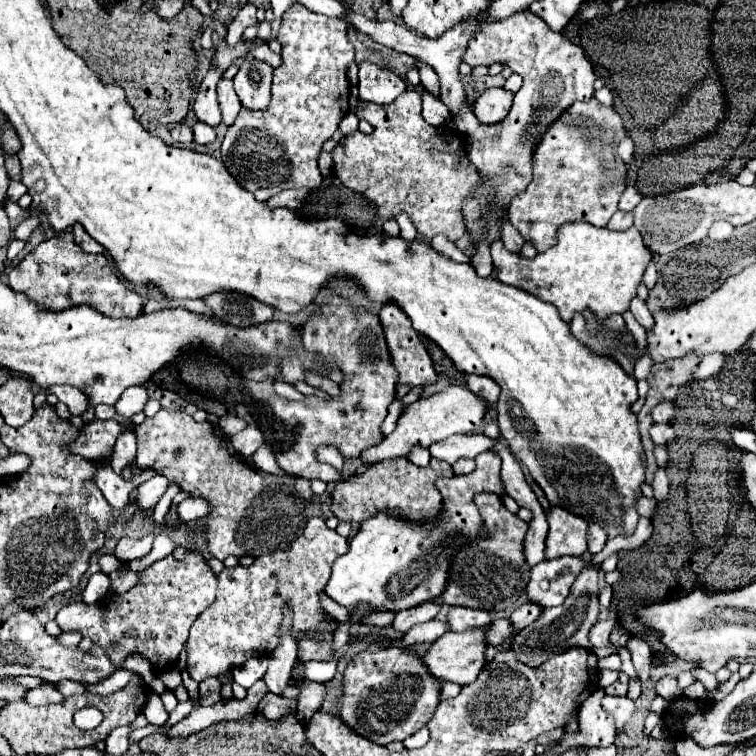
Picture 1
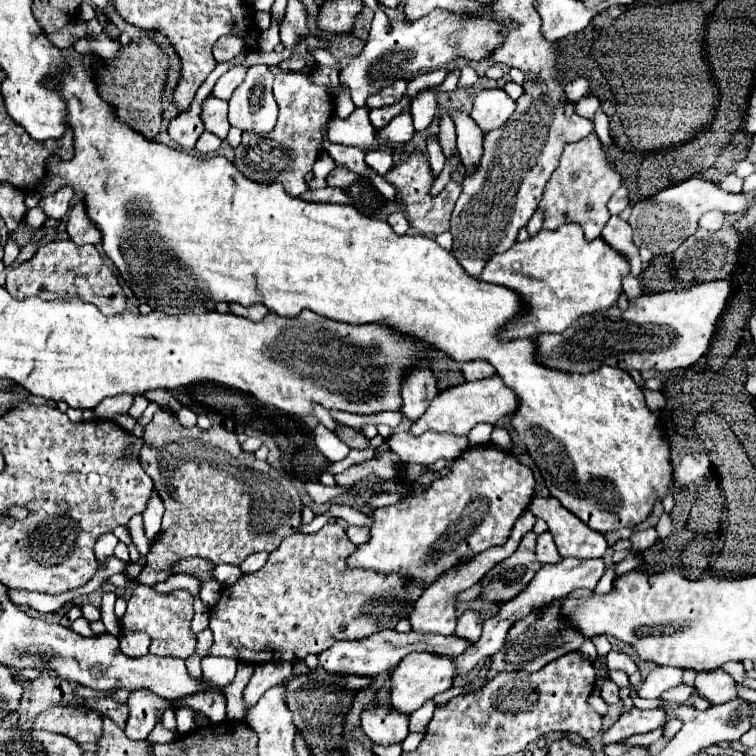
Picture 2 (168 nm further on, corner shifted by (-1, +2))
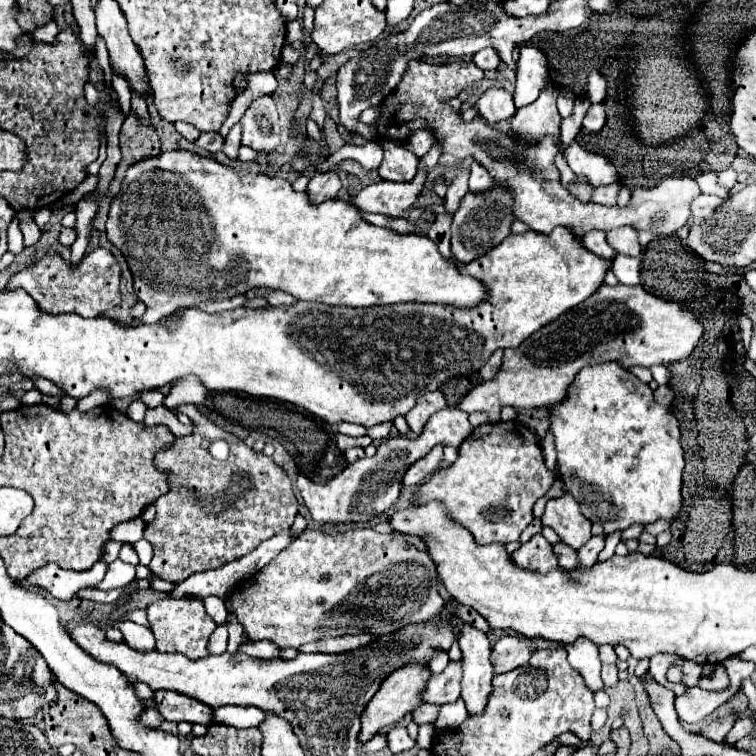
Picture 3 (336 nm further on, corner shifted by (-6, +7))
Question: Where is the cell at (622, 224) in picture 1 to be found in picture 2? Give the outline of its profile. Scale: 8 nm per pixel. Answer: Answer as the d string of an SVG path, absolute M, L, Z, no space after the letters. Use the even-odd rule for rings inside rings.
M613 215L607 225L603 227L603 233L601 237L611 245L615 247L617 251L621 251L623 255L629 257L629 263L631 263L631 275L641 275L643 273L643 265L641 265L641 259L639 259L639 249L633 245L631 241L631 225L623 219L619 219L617 215Z

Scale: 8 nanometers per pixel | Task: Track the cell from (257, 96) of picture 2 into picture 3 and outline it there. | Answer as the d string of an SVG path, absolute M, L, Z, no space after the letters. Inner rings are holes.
M262 96L254 100L240 122L244 126L242 130L244 146L250 146L252 150L266 154L272 154L280 148L278 110L272 96Z

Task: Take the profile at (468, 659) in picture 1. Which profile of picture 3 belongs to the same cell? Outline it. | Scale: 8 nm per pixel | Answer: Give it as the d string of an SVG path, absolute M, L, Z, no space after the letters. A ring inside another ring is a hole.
M408 664L404 668L398 668L392 672L380 686L380 690L372 696L372 700L366 704L362 716L360 716L360 732L358 740L368 742L372 740L384 726L394 726L398 720L406 716L406 712L412 712L416 706L420 706L420 696L426 686L426 680L430 678L428 666L418 666L418 664Z

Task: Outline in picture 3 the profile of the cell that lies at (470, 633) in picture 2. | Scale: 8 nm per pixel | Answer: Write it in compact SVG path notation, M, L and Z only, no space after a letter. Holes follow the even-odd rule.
M462 624L460 628L460 650L462 650L462 666L464 674L460 680L462 700L466 704L468 716L482 714L488 694L492 692L494 670L490 664L490 642L484 632L472 628L470 624Z

